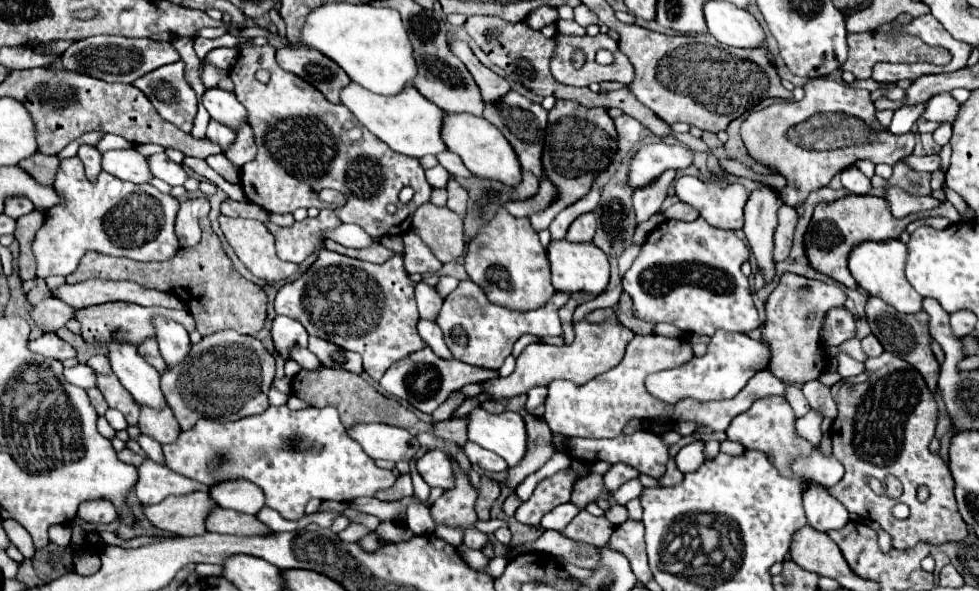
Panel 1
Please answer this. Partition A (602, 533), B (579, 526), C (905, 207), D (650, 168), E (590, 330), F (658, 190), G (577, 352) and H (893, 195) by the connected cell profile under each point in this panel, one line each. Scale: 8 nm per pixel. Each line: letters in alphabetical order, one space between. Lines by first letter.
A B
C H
D
E G
F

